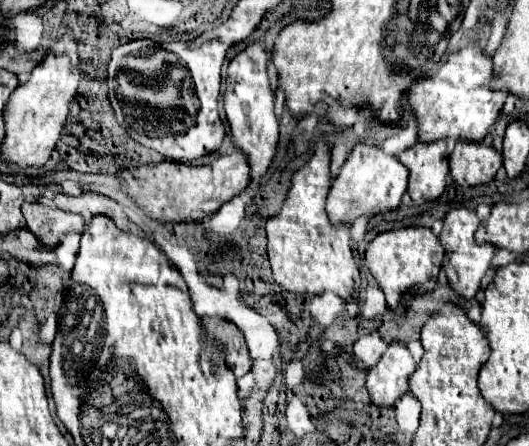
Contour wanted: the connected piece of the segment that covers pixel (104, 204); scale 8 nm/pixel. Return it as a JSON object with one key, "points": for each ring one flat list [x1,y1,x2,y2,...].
{"points":[[83,191,79,195,55,195,53,197,53,203,59,207,59,209,65,209,65,211,71,211,71,213,79,213,85,221,89,221,91,215,95,213,103,213,107,217,113,217,113,221,117,223,119,229,125,229,125,231,131,231,131,233,137,233,137,235,145,235,133,221,129,221,129,217,121,211,121,207,105,197,105,195,99,195,99,193,93,193,93,191]]}

